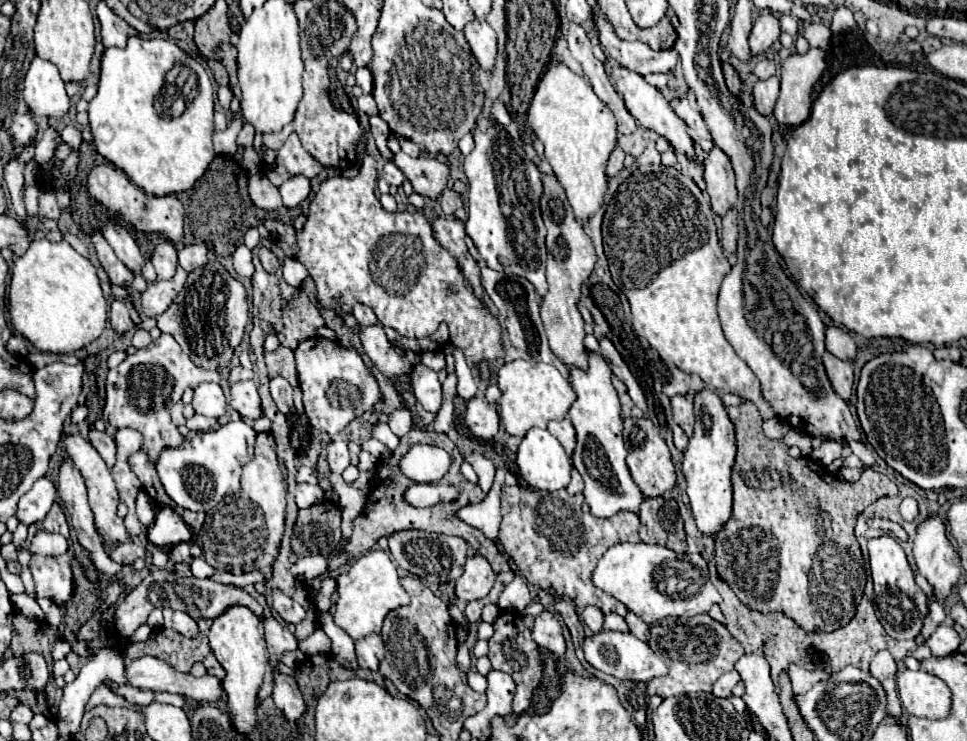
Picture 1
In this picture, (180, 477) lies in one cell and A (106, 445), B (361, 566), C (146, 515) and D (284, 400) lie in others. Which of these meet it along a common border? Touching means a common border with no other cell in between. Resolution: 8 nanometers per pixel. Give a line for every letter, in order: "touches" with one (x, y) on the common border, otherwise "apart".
A: apart
B: apart
C: apart
D: apart

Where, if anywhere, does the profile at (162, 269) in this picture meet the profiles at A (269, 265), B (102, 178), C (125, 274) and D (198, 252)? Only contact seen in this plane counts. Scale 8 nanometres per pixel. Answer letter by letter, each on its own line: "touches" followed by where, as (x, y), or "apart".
A: apart
B: touches (169, 240)
C: apart
D: touches (177, 256)

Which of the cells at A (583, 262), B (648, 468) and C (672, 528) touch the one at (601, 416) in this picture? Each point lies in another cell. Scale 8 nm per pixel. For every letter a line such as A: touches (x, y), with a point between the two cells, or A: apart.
A: touches (582, 369)
B: touches (626, 461)
C: touches (640, 505)

